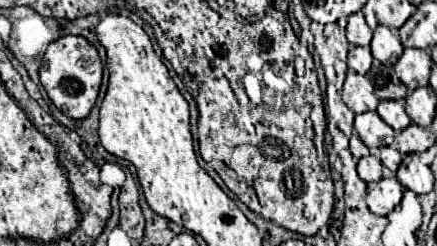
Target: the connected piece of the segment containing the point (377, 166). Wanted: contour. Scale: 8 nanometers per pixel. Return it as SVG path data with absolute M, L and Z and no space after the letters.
M367 156L367 158L361 158L359 164L357 164L357 172L359 172L359 178L365 180L367 184L373 184L373 182L379 182L383 176L383 164L381 160L377 160L377 156Z

